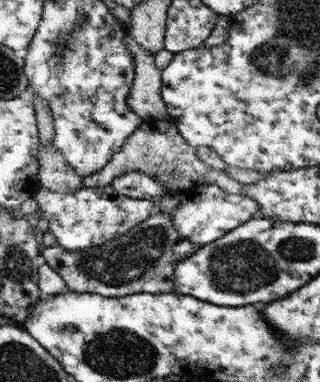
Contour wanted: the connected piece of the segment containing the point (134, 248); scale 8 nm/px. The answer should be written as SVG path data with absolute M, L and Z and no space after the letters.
M156 210L146 221L102 246L70 251L58 245L42 248L40 254L46 264L60 274L68 291L119 298L144 292L172 293L175 290L175 266L199 247L175 227L172 214Z

